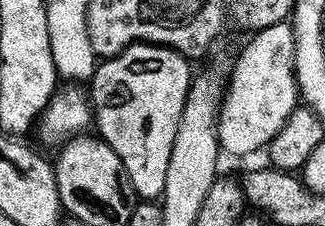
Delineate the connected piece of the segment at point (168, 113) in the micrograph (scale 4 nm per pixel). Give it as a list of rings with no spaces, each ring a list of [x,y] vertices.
[[[133,43],[110,59],[101,59],[94,66],[93,77],[88,80],[87,94],[91,104],[91,119],[97,128],[96,134],[111,149],[121,162],[124,178],[128,179],[134,192],[142,200],[160,200],[167,185],[167,165],[171,162],[171,145],[175,143],[175,133],[179,127],[185,98],[189,95],[190,60],[170,47],[160,47],[157,43]]]

